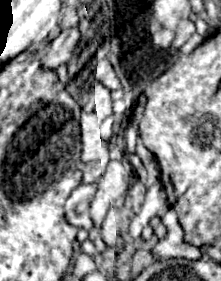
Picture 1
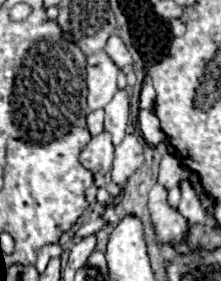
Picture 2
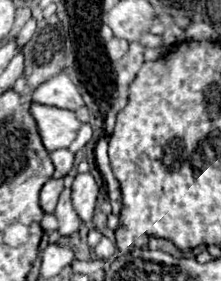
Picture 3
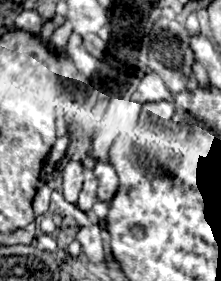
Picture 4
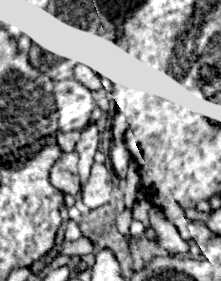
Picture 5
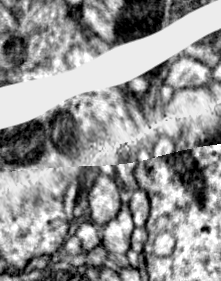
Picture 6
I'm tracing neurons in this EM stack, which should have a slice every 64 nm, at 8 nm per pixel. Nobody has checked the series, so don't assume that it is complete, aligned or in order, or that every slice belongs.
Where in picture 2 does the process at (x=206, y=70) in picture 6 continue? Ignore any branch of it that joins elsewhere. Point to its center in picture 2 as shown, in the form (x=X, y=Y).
(x=115, y=48)

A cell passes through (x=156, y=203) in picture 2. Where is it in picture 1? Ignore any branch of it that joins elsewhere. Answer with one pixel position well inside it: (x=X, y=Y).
(x=156, y=199)

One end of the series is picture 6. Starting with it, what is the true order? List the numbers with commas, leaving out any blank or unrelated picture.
6, 3, 4, 1, 5, 2

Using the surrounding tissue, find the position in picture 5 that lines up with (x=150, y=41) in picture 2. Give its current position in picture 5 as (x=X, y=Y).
(x=124, y=2)

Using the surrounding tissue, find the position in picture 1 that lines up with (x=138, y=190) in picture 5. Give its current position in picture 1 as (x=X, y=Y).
(x=158, y=190)

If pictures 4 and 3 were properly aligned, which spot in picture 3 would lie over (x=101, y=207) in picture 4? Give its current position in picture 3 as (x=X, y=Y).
(x=50, y=219)

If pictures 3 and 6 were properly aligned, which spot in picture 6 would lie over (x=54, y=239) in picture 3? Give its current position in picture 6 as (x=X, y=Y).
(x=130, y=252)

